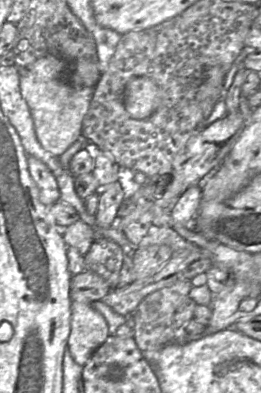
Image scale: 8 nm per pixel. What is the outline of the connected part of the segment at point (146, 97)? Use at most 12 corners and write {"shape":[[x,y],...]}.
{"shape":[[149,77],[125,87],[125,108],[146,119],[160,105],[160,87]]}

